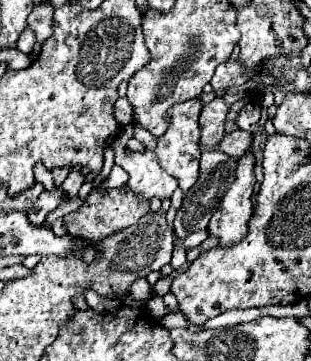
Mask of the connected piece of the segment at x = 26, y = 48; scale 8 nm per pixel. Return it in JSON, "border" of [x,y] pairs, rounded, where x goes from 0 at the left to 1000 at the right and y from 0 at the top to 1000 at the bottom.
{"border":[[[87,75],[87,80],[68,91],[61,114],[55,114],[55,136],[61,136],[68,147],[87,147],[87,152],[93,152],[93,147],[106,141],[113,114],[119,114],[119,108],[113,108],[113,91],[100,91],[100,86],[93,86],[93,75]]]}

